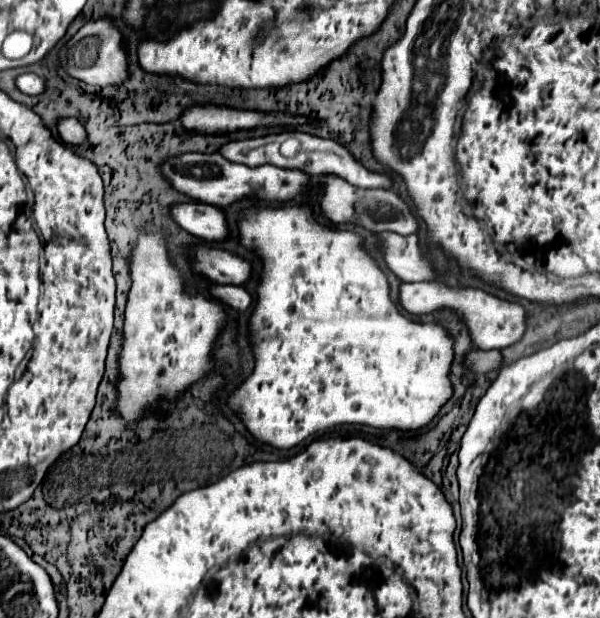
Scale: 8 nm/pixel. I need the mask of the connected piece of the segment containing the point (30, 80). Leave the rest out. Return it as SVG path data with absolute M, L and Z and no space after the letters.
M24 73L16 77L16 87L26 95L40 95L44 91L44 81L34 73Z

